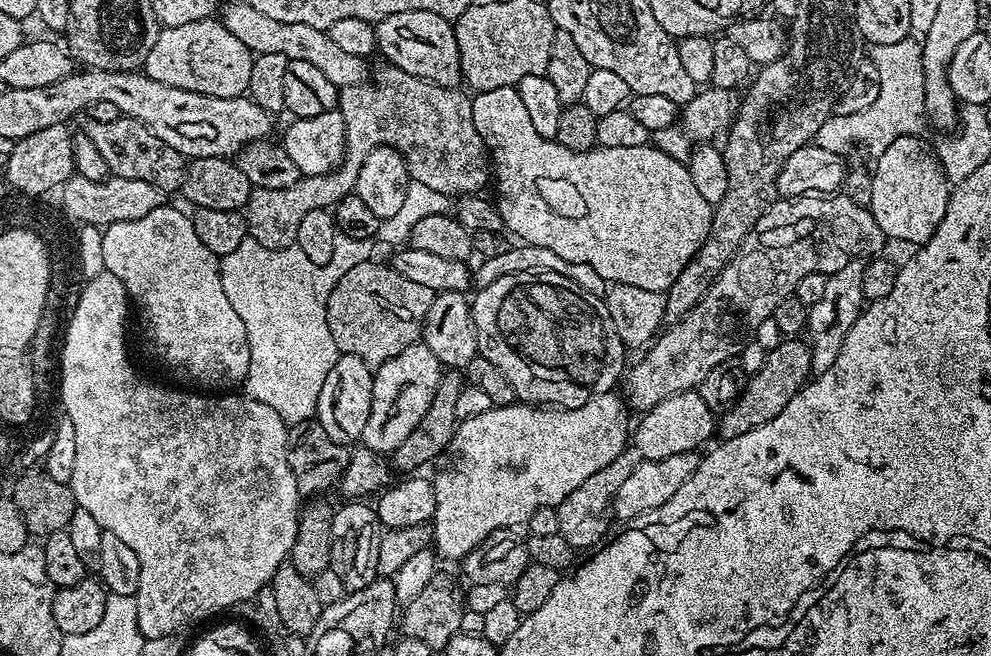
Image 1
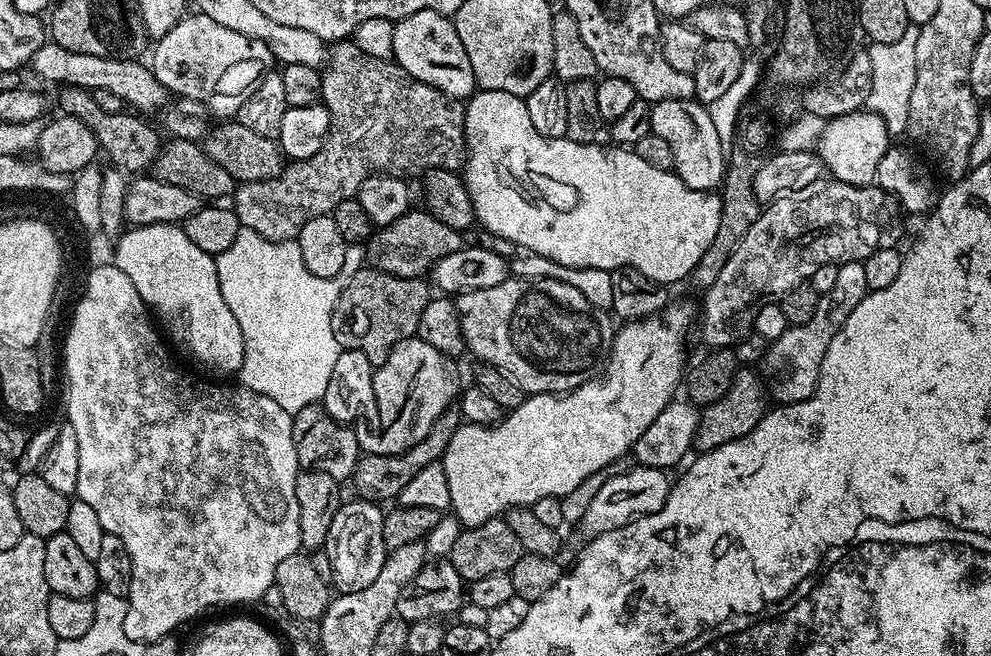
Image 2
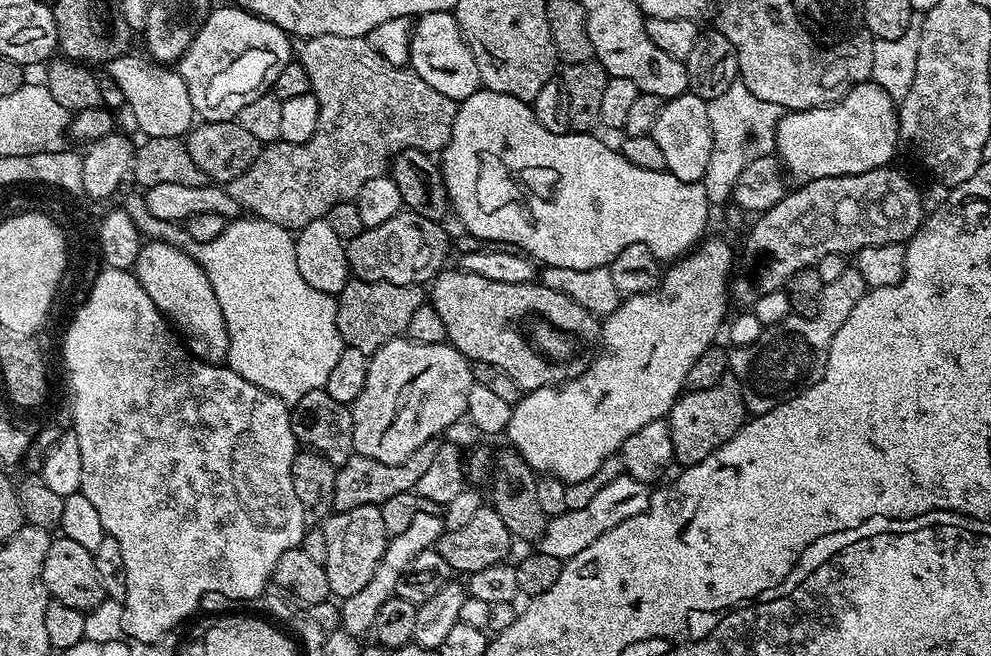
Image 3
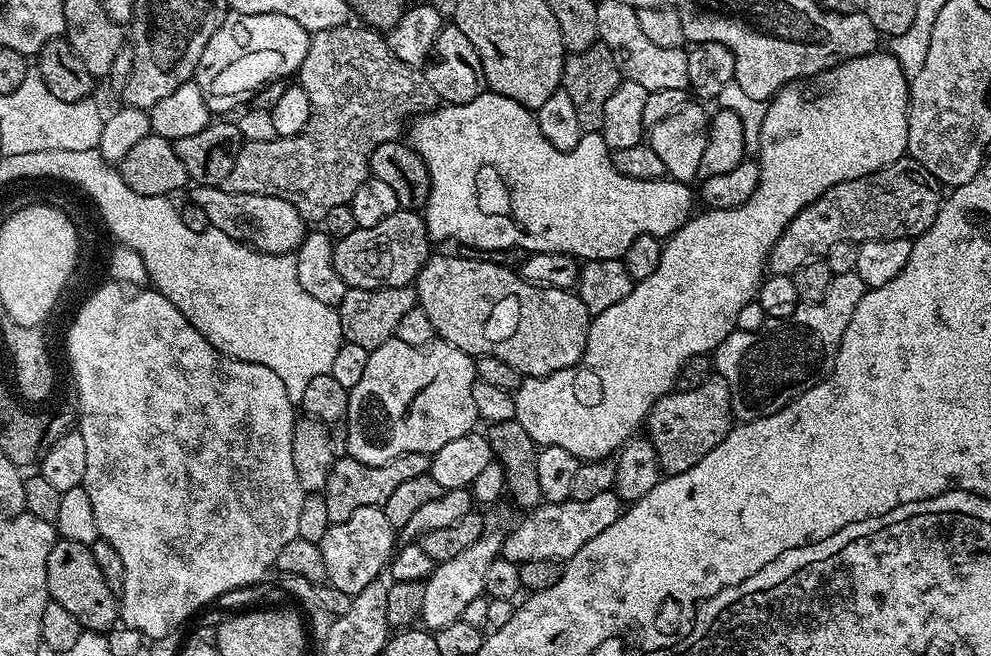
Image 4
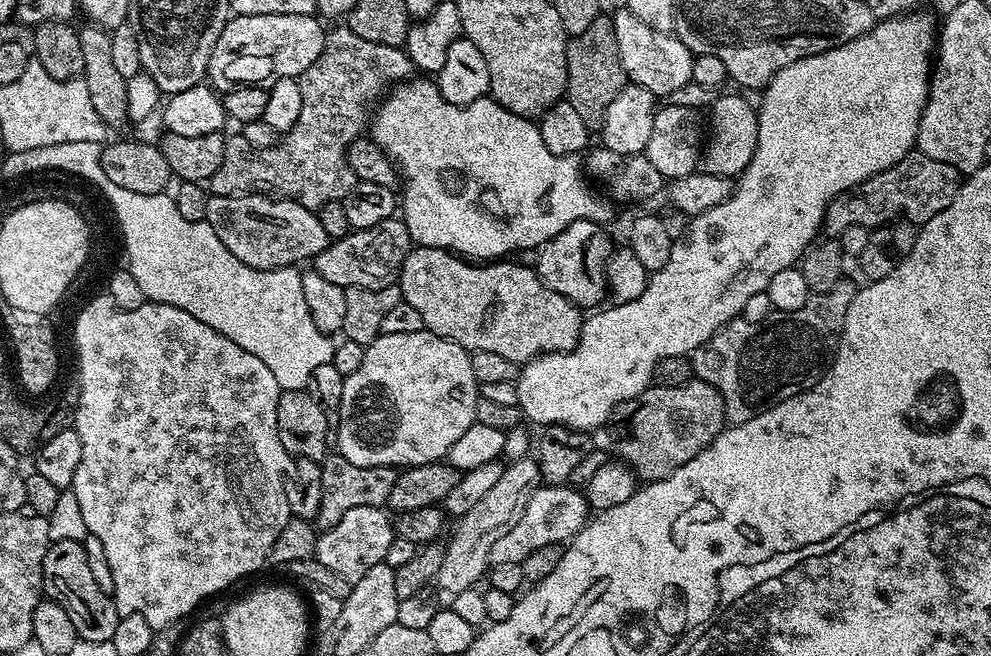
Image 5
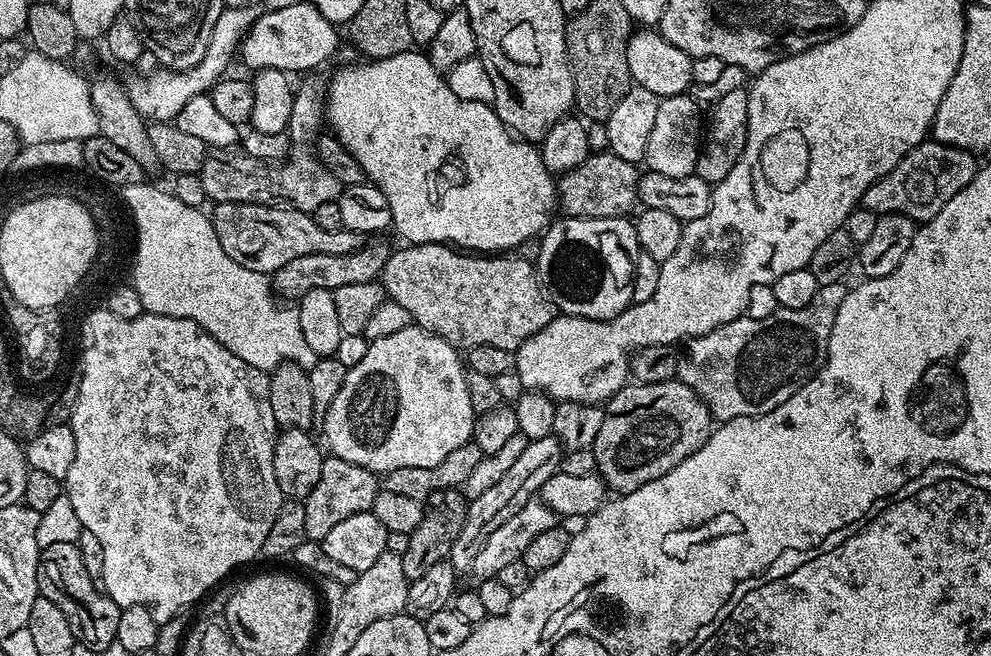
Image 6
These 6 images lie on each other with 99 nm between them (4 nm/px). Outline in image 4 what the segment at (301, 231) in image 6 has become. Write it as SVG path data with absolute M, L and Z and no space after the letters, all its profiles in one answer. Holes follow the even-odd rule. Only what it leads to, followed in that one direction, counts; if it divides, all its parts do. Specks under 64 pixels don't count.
M196 186L191 192L191 203L196 204L202 210L202 214L206 214L211 227L239 240L241 244L257 248L259 252L292 254L304 241L306 221L301 218L299 210L294 205L282 198L262 194L238 194L229 192L223 186Z

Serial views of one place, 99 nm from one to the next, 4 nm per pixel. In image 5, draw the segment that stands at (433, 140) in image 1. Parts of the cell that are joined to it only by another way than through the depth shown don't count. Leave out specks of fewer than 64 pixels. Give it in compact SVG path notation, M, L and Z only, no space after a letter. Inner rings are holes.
M340 26L333 32L331 29L325 35L322 54L318 54L312 65L298 77L302 90L300 121L290 131L283 133L275 147L270 148L249 147L240 134L232 137L229 135L221 165L210 179L211 195L279 194L313 210L319 210L326 202L343 201L344 195L357 183L356 175L348 164L348 147L365 135L370 124L370 109L378 98L405 78L411 77L413 72L414 65L403 47L395 48L382 46L382 42L370 42L359 34L354 34L354 30L347 26Z

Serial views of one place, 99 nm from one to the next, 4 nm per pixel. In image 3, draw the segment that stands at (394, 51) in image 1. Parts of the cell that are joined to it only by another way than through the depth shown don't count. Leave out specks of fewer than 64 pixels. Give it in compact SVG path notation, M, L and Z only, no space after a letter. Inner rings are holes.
M431 12L415 21L410 42L411 71L422 78L422 82L434 86L438 94L446 94L446 98L457 102L470 98L470 94L481 91L478 66L474 62L474 54L468 43L462 38L460 27L452 12Z

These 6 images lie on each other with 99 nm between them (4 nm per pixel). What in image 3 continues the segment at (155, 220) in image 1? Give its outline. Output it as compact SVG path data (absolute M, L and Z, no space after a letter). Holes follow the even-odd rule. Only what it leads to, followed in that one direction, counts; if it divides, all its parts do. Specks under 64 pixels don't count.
M148 242L140 249L134 275L193 356L206 364L227 361L228 331L222 318L222 300L218 290L210 286L210 278L206 278L202 266L194 257L174 244Z

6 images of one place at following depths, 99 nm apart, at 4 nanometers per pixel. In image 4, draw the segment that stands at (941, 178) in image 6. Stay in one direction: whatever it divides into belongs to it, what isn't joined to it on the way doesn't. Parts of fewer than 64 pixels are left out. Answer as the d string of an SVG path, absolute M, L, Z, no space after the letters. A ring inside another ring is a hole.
M901 158L885 168L869 171L867 176L830 186L813 204L808 204L784 227L784 233L768 253L766 268L774 276L792 276L808 261L823 257L836 242L863 242L890 238L915 238L931 226L940 213L941 185L917 160Z

